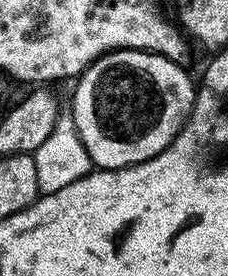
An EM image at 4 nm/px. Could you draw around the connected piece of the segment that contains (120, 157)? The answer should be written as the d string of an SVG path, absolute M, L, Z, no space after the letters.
M113 50L78 75L72 121L97 169L123 170L168 148L194 107L196 82L186 75L186 69L147 50Z

